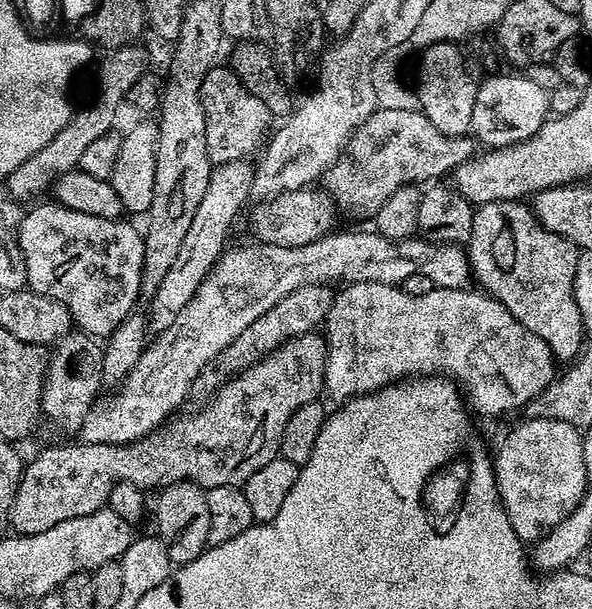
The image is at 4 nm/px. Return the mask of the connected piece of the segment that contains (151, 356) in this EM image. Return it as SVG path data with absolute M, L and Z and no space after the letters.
M344 230L341 234L330 232L318 240L305 246L282 248L269 242L255 244L256 246L236 246L225 249L220 255L212 270L198 284L198 292L190 296L190 304L182 308L182 313L174 319L170 328L159 331L150 344L145 345L144 354L138 360L136 367L119 383L120 395L113 402L97 400L92 404L92 411L86 416L78 431L84 442L109 442L110 444L124 444L137 442L151 434L156 427L161 426L172 415L175 415L180 405L192 394L192 385L196 377L222 353L227 346L258 316L270 312L282 296L290 296L298 288L309 284L347 284L349 282L377 282L400 286L407 278L417 274L426 276L433 287L442 290L462 290L473 281L472 268L468 265L467 253L459 245L446 242L430 242L426 238L413 236L411 238L383 238L382 235L368 230Z

